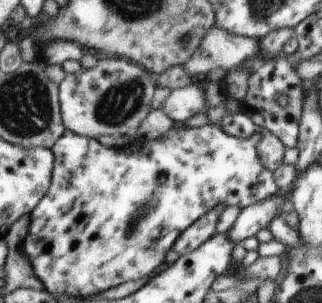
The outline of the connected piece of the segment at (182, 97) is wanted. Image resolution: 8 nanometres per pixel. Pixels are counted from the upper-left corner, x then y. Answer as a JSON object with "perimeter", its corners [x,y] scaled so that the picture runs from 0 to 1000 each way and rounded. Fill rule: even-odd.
{"perimeter":[[[615,271],[537,294],[503,350],[506,370],[519,376],[534,406],[571,406],[593,383],[649,356],[640,347],[637,300],[618,287]]]}

